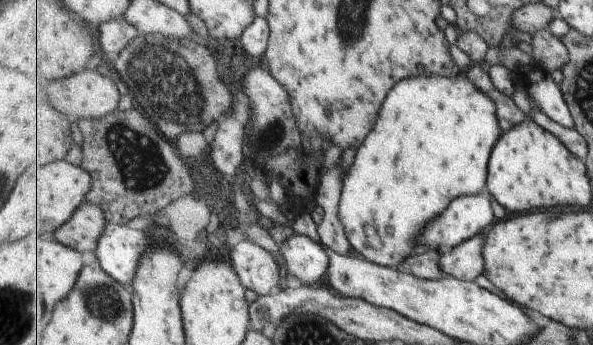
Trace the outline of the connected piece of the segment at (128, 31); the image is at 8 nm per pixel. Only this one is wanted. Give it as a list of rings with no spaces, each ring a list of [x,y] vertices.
[[[120,17],[119,19],[114,19],[108,22],[105,22],[102,25],[102,30],[99,34],[99,46],[101,56],[106,59],[115,60],[138,36],[140,36],[139,30],[134,26],[128,24],[125,17]]]

